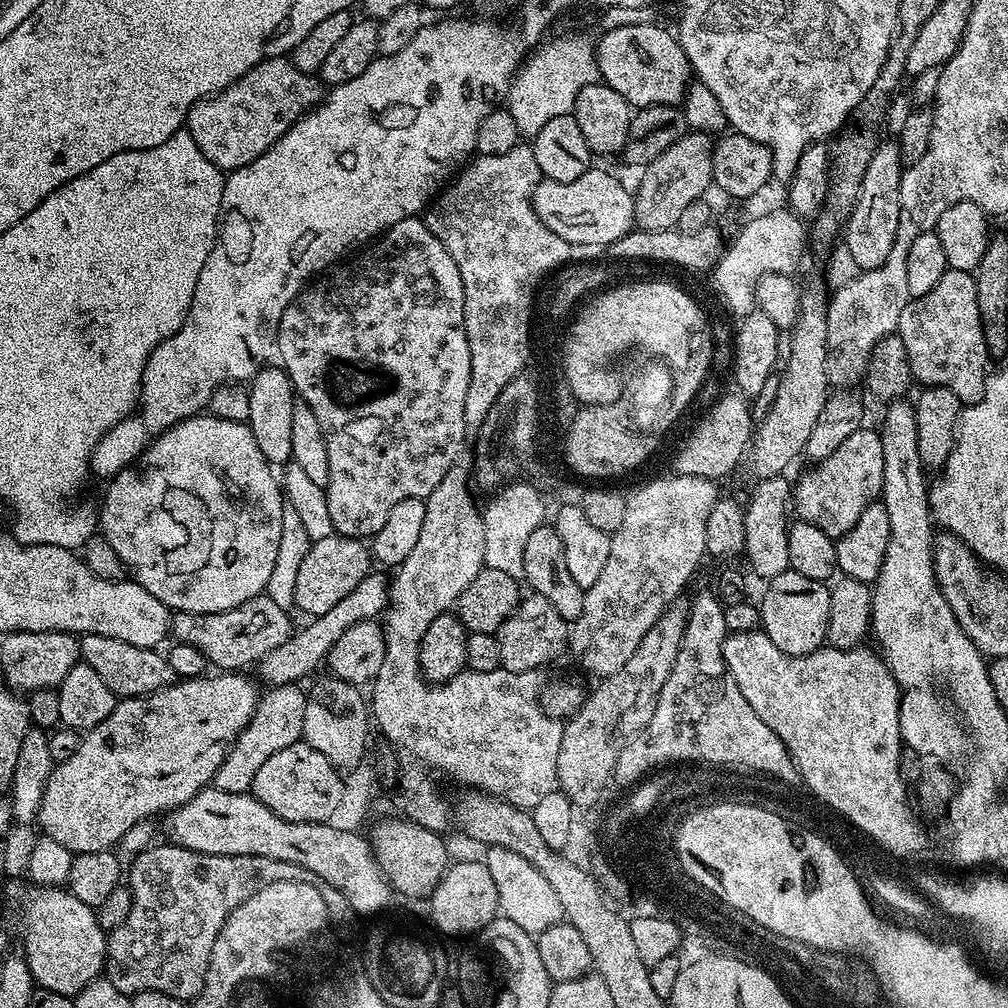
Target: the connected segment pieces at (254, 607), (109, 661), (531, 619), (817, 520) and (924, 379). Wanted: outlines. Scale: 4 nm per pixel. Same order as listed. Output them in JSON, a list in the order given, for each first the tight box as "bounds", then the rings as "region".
[{"bounds":[170,594,294,670],"region":[[[261,594],[221,612],[178,612],[170,616],[170,636],[177,644],[194,646],[216,670],[244,670],[292,637],[294,623],[278,602]]]},{"bounds":[79,634,177,698],"region":[[[102,634],[81,635],[79,642],[80,660],[88,664],[90,670],[98,670],[98,674],[102,674],[102,682],[110,686],[117,698],[145,696],[170,686],[177,679],[167,655],[163,651],[160,653],[156,648],[130,646],[130,642],[106,638]]]},{"bounds":[496,594,570,672],"region":[[[528,594],[521,599],[519,606],[502,622],[496,633],[498,646],[502,646],[502,667],[511,672],[535,672],[543,669],[543,664],[556,660],[570,648],[570,624],[546,602],[546,598]]]},{"bounds":[794,426,886,538],"region":[[[862,426],[830,458],[821,460],[811,465],[809,472],[804,472],[800,476],[800,481],[794,484],[794,512],[799,519],[810,522],[822,530],[822,534],[833,538],[839,538],[848,533],[850,528],[858,522],[862,515],[862,510],[866,506],[877,503],[881,499],[884,490],[884,475],[886,474],[886,462],[882,458],[882,438],[879,431],[874,427]]]},{"bounds":[898,268,990,406],"region":[[[949,268],[930,294],[911,297],[902,310],[898,335],[906,346],[912,379],[917,385],[954,390],[964,406],[982,402],[984,367],[990,363],[990,357],[978,314],[978,290],[973,273]]]}]

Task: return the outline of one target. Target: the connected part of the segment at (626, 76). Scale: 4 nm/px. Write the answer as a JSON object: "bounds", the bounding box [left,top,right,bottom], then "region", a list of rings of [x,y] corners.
{"bounds":[595,22,693,110],"region":[[[649,22],[610,28],[603,34],[601,40],[595,41],[600,80],[618,90],[633,109],[639,110],[651,104],[679,105],[683,101],[693,71],[673,33],[671,36],[666,29]]]}

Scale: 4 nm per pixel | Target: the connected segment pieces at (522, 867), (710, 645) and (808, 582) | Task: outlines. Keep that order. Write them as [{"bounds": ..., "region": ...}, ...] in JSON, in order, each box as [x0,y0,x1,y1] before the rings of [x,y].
[{"bounds":[482,848,564,934],"region":[[[488,848],[485,853],[482,863],[494,877],[494,886],[498,886],[498,912],[503,919],[514,922],[514,926],[522,926],[522,930],[533,934],[564,920],[562,902],[558,902],[554,886],[550,886],[539,869],[522,858],[522,854],[514,854],[514,850],[505,848]]]},{"bounds":[612,591,787,788],"region":[[[715,591],[700,592],[691,597],[688,605],[688,625],[684,631],[684,641],[678,650],[678,658],[674,658],[674,666],[670,670],[670,678],[660,691],[654,714],[650,722],[639,734],[618,754],[618,762],[612,771],[612,780],[628,788],[639,782],[643,776],[651,774],[655,768],[666,764],[681,764],[685,759],[731,760],[745,764],[753,764],[757,768],[767,768],[771,771],[776,767],[785,767],[787,753],[784,743],[758,714],[754,714],[754,706],[746,702],[742,690],[738,690],[738,682],[729,676],[728,667],[724,661],[724,640],[729,631],[726,626],[724,609]]]},{"bounds":[759,570,830,656],"region":[[[791,570],[778,574],[767,581],[764,601],[759,601],[762,631],[768,635],[770,642],[791,656],[805,656],[817,652],[825,643],[828,635],[830,618],[829,585],[822,580],[805,578]]]}]

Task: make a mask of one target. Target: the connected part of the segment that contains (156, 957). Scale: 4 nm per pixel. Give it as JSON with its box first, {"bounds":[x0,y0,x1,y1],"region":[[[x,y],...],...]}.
{"bounds":[104,842,354,1001],"region":[[[171,842],[157,843],[155,846],[149,846],[143,852],[135,853],[132,869],[127,869],[126,886],[132,891],[132,905],[130,906],[130,914],[126,918],[126,922],[122,922],[122,926],[118,926],[113,932],[107,933],[108,955],[104,957],[104,972],[106,979],[114,986],[118,986],[118,990],[125,994],[135,994],[142,990],[158,990],[162,994],[170,994],[179,1000],[195,1001],[200,995],[204,979],[206,978],[206,970],[210,962],[210,950],[214,950],[214,938],[218,938],[218,934],[222,930],[222,926],[226,922],[226,918],[230,918],[230,914],[242,902],[246,902],[246,898],[250,898],[250,894],[258,894],[258,890],[262,890],[262,886],[270,886],[274,882],[286,882],[293,880],[294,882],[306,882],[310,886],[314,886],[318,890],[318,894],[322,894],[322,902],[326,902],[326,910],[328,911],[328,919],[333,925],[348,924],[354,919],[354,913],[350,902],[346,902],[346,898],[342,894],[342,890],[334,890],[334,886],[330,886],[330,882],[322,882],[318,878],[318,874],[314,874],[310,870],[306,870],[302,866],[298,866],[294,862],[282,862],[278,858],[266,858],[265,856],[255,856],[254,854],[218,854],[211,856],[210,854],[202,854],[195,852],[189,848],[183,848],[181,844]]]}

